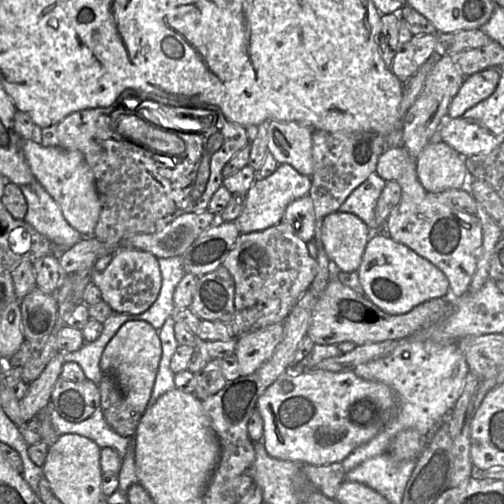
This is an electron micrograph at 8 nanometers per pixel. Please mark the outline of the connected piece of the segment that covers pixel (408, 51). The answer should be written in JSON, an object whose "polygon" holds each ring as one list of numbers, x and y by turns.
{"polygon":[[437,34,413,36,410,41,399,46,390,70,404,83,435,56,436,43]]}

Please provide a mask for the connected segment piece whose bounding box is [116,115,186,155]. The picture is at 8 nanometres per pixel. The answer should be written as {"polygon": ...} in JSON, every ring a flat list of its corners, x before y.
{"polygon":[[136,115,120,116,116,127,123,137,164,155,180,155,186,150,186,143,174,131,155,127]]}

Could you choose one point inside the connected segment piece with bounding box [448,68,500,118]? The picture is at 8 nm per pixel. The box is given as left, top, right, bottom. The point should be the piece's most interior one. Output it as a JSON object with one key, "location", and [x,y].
{"location":[477,87]}

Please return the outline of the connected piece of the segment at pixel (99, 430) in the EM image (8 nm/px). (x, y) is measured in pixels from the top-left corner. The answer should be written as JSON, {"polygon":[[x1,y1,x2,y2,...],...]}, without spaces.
{"polygon":[[51,402,49,404,49,415,56,433,78,434,94,441,101,449,112,448,122,458,126,455,133,438,124,437,115,432,106,422,101,407,81,422,70,422,62,418,54,409]]}

